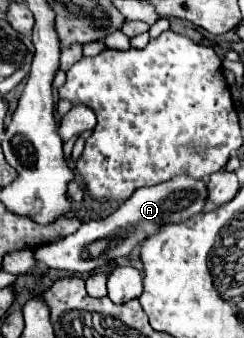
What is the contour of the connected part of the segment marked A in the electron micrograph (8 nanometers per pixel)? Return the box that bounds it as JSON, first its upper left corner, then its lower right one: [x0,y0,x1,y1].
[35,175,205,273]

